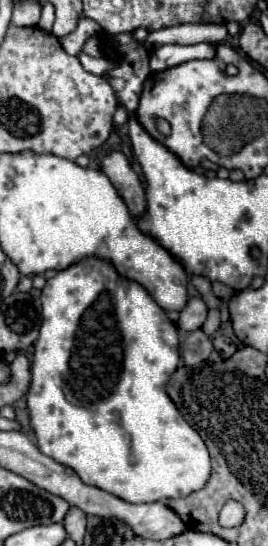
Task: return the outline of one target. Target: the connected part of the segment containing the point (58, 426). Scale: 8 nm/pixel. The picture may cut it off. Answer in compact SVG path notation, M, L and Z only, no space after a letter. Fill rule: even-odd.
M85 258L57 272L51 280L47 280L41 294L41 302L43 302L43 322L41 322L39 338L35 342L33 364L31 364L31 386L27 392L27 408L31 416L31 428L37 438L37 448L43 454L51 456L55 462L75 470L83 482L97 486L109 494L115 494L125 502L159 502L167 498L181 498L203 488L211 474L211 460L209 460L207 446L201 440L201 436L185 422L179 410L175 410L171 398L167 398L167 378L171 378L171 374L179 366L179 334L177 328L167 318L165 310L157 306L157 302L147 294L147 290L141 284L121 278L109 262L99 258Z

